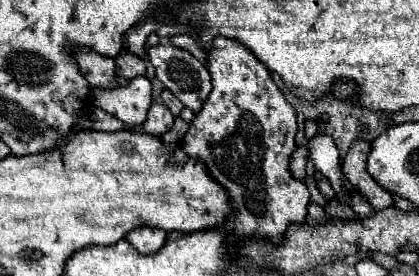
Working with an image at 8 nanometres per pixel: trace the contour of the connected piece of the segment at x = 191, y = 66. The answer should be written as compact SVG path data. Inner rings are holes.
M171 44L151 46L147 50L147 58L153 64L157 78L163 82L163 86L167 90L171 90L183 102L183 106L191 108L193 112L199 112L201 106L205 104L209 92L211 92L211 80L209 80L209 72L205 68L205 64L199 62L195 56L191 56L187 50L171 46Z

